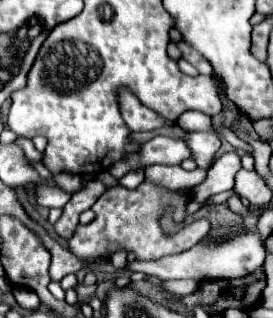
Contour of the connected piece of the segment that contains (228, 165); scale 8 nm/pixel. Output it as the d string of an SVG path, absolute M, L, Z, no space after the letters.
M224 153L214 161L214 165L208 169L208 177L202 185L198 185L192 191L192 197L202 203L210 195L230 191L234 187L234 173L240 169L240 157L236 153Z

